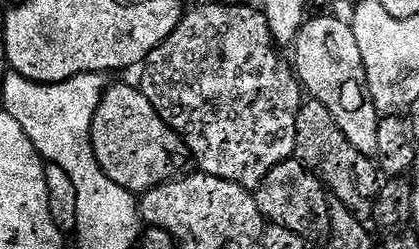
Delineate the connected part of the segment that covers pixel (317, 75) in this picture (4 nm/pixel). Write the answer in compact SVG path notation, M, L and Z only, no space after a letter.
M333 16L306 19L292 52L291 64L302 89L312 99L323 102L327 110L331 110L336 125L360 153L374 157L378 150L377 134L381 114L373 100L369 99L363 54L359 54L359 42L355 42L352 23L345 21L344 24Z

